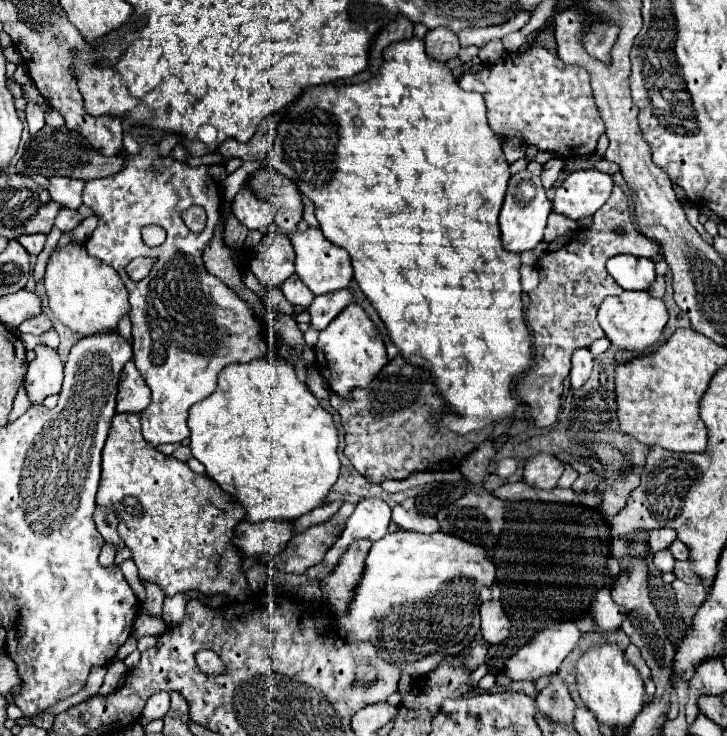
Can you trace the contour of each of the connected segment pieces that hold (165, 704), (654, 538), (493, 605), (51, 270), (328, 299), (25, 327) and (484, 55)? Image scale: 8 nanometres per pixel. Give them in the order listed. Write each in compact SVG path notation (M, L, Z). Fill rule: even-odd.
M159 692L159 694L153 694L151 700L147 700L143 716L155 720L155 718L163 718L167 710L169 710L169 692Z
M657 528L657 530L651 530L651 538L649 538L649 546L651 546L651 552L661 552L661 550L667 550L671 546L671 542L675 540L675 532L671 528Z
M489 600L481 604L481 634L489 644L499 644L509 636L509 618L501 602Z
M67 244L51 254L45 270L45 288L53 316L81 336L117 332L121 318L131 312L127 288L119 274L99 258L91 258L81 244Z
M349 288L331 292L331 294L323 294L323 296L315 296L315 300L311 302L311 308L307 308L307 312L311 316L309 326L313 330L321 332L347 304L351 304L351 300L355 300L355 298Z
M41 312L39 316L33 316L33 318L29 318L29 320L25 320L17 330L19 332L29 332L29 334L43 334L43 332L47 332L51 328L51 322L49 322L49 318Z
M493 40L489 44L485 44L483 48L479 48L479 58L485 64L495 64L497 60L501 60L505 56L505 48L501 44L501 40Z

